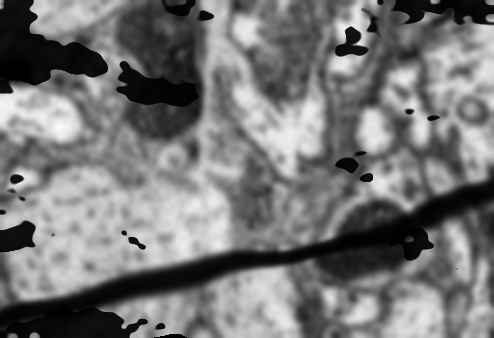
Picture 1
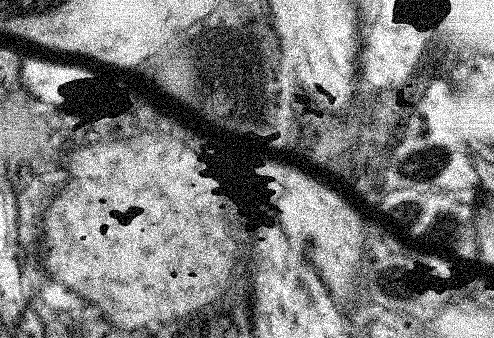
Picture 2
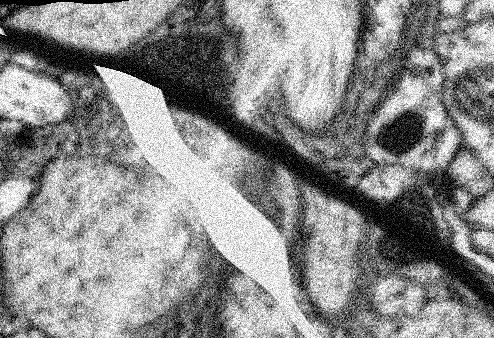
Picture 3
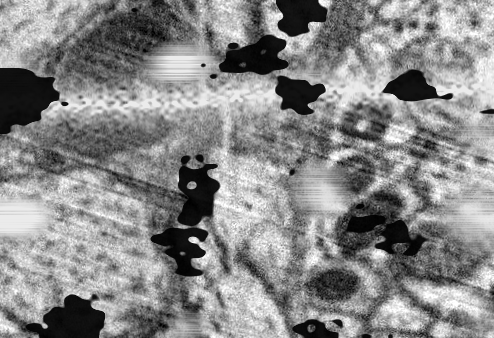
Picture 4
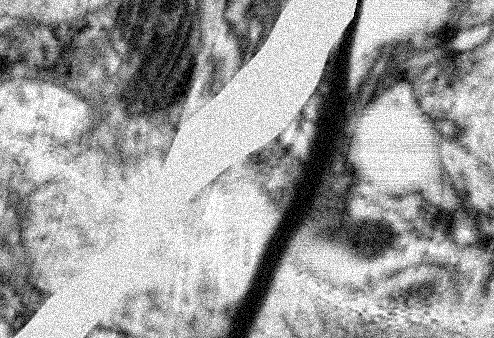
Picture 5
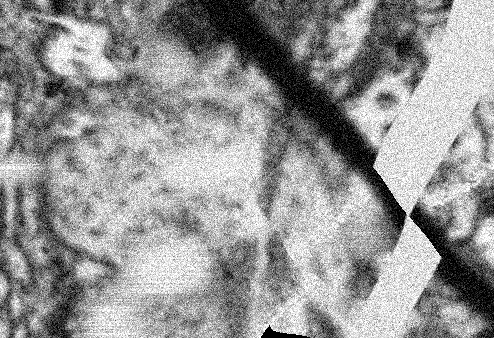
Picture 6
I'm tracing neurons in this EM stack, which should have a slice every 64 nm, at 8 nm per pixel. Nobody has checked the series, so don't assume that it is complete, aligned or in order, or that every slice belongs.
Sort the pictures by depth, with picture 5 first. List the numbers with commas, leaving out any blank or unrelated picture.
5, 1, 6, 3, 2, 4

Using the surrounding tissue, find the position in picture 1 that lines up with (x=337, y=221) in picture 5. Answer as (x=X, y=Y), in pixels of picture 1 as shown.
(x=356, y=210)

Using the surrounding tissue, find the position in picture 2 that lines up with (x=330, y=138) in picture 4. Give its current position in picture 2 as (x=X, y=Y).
(x=382, y=180)

